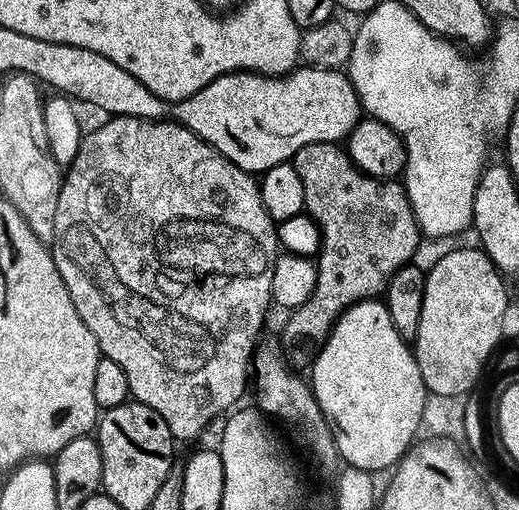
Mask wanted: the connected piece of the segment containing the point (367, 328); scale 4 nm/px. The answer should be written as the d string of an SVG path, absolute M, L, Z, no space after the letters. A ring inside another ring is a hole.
M383 301L359 302L344 311L318 353L310 373L310 385L325 418L334 427L339 457L344 457L347 465L369 472L395 467L413 445L416 430L421 429L422 408L429 392L424 387L413 347L398 336L398 328L394 328L394 320L390 320Z

